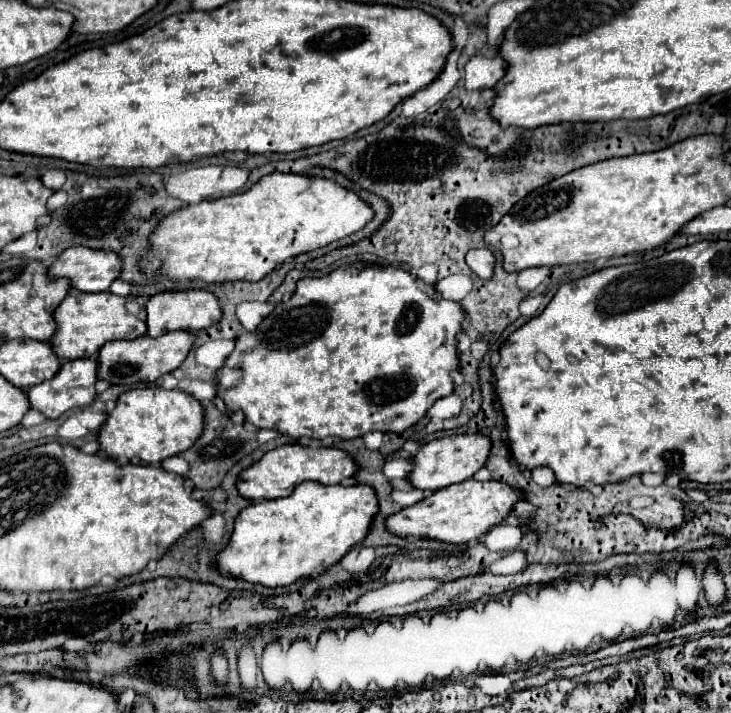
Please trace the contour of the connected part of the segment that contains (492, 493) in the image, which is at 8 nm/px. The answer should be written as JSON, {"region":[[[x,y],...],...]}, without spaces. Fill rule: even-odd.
{"region":[[[462,481],[456,485],[448,485],[444,489],[434,491],[432,495],[424,497],[416,505],[404,507],[402,511],[390,515],[386,519],[386,529],[398,537],[422,537],[422,539],[436,539],[444,543],[468,543],[472,539],[484,537],[494,525],[502,523],[516,501],[522,499],[522,493],[512,489],[500,481]]]}

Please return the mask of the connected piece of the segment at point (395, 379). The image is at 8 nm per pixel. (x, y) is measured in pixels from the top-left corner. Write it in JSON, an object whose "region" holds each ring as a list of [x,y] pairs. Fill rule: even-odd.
{"region":[[[356,263],[348,267],[338,267],[336,271],[324,277],[304,277],[298,281],[294,295],[288,301],[278,303],[272,309],[272,313],[264,317],[254,331],[242,331],[236,337],[234,351],[226,357],[224,365],[216,371],[216,397],[224,401],[228,415],[242,409],[244,423],[250,423],[256,429],[276,429],[278,433],[288,435],[292,439],[300,439],[300,437],[354,439],[354,437],[366,435],[368,431],[402,433],[410,425],[418,423],[426,415],[428,407],[432,407],[434,401],[454,391],[450,371],[454,371],[460,365],[458,351],[456,351],[456,333],[462,329],[462,321],[464,321],[464,311],[456,301],[438,299],[432,285],[424,285],[420,279],[416,279],[414,275],[398,267]]]}

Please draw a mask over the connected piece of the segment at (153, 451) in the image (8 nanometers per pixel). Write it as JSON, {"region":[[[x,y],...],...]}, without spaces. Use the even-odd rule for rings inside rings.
{"region":[[[162,387],[128,389],[116,399],[116,407],[108,411],[96,441],[100,443],[100,451],[112,459],[130,461],[138,457],[146,465],[158,465],[162,459],[192,447],[196,435],[200,435],[200,427],[204,427],[204,411],[190,393],[178,389],[166,391]]]}

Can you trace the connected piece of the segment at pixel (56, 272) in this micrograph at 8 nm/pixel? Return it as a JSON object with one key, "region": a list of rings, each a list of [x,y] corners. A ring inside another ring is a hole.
{"region":[[[68,247],[58,259],[48,267],[48,279],[68,279],[70,287],[82,293],[100,293],[108,291],[112,281],[120,275],[120,259],[108,255],[108,251],[92,251],[90,247]]]}

